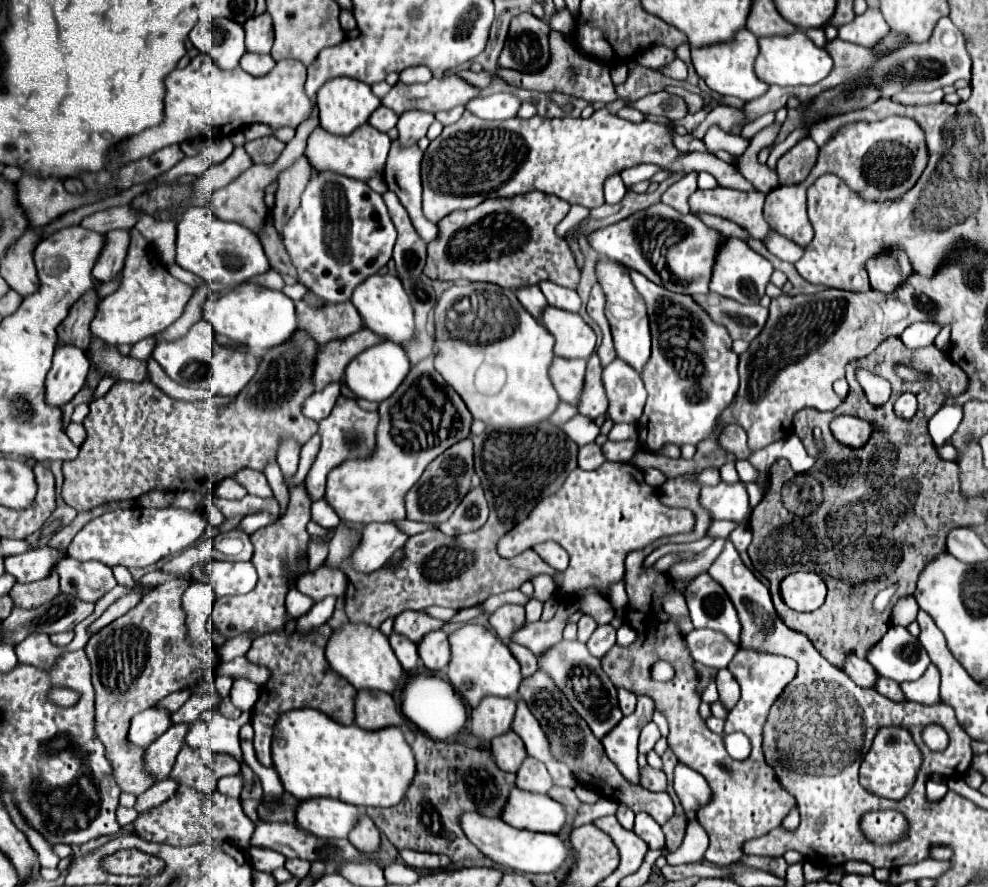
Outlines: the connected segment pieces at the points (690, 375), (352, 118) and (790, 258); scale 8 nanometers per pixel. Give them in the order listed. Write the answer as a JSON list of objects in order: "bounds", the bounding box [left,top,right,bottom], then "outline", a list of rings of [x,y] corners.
[{"bounds":[628,268,738,452],"outline":[[[632,268],[628,274],[646,302],[652,332],[652,356],[642,374],[648,400],[638,424],[640,448],[660,452],[666,444],[696,446],[716,432],[718,418],[738,392],[738,356],[732,352],[732,338],[692,296],[652,284]]]},{"bounds":[316,78,380,136],"outline":[[[334,78],[330,80],[330,84],[324,84],[316,96],[318,100],[318,108],[320,108],[320,126],[326,132],[338,134],[338,136],[348,136],[352,134],[356,128],[360,128],[362,124],[368,122],[370,114],[380,106],[380,98],[376,98],[370,90],[368,84],[358,82],[358,80],[350,80],[350,78]]]},{"bounds":[764,230,804,264],"outline":[[[770,230],[770,232],[768,232],[768,236],[764,238],[764,244],[766,244],[766,248],[768,248],[774,256],[778,256],[780,260],[790,262],[790,264],[798,262],[798,258],[804,254],[804,248],[802,248],[802,246],[798,246],[796,242],[792,242],[792,240],[788,240],[786,236],[778,234],[776,230]]]}]

